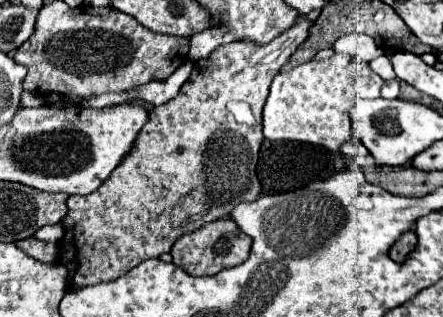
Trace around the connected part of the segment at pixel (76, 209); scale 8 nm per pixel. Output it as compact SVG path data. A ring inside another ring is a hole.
M297 18L289 32L277 36L269 44L257 46L253 42L233 42L217 48L213 58L195 62L195 68L179 94L167 104L161 104L149 112L149 122L145 124L145 130L141 130L141 138L137 138L137 150L133 150L133 154L129 154L129 158L125 158L125 162L121 162L121 166L93 194L85 198L69 196L69 210L61 220L65 234L59 240L57 256L57 262L63 264L69 272L69 290L117 280L133 266L169 252L173 242L183 234L195 232L209 222L229 216L229 212L241 202L253 202L259 198L261 184L255 170L263 142L261 110L267 100L273 76L289 60L295 48L307 38L311 24L313 22L305 18ZM229 100L243 100L253 108L253 112L257 112L257 124L253 130L247 124L235 122L225 106Z

